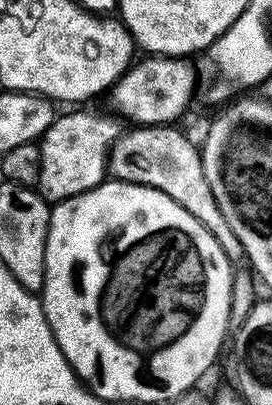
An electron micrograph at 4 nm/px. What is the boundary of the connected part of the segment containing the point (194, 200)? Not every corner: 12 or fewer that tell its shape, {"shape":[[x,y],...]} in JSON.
{"shape":[[168,124],[110,148],[115,181],[164,191],[228,264],[248,265],[204,179],[199,146]]}

